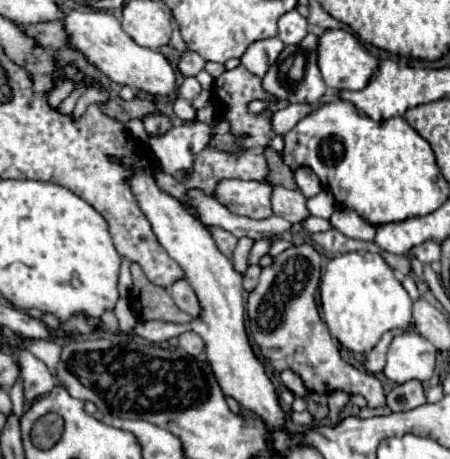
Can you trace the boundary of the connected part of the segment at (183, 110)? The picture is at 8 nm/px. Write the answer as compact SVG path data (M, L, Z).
M181 98L175 100L175 116L177 116L179 120L183 120L183 122L193 122L193 120L197 120L195 108L193 108L187 100L181 100Z

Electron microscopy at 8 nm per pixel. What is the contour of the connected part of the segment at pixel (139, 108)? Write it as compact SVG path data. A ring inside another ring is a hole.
M109 98L107 102L103 102L99 106L107 116L111 116L123 124L127 124L133 118L143 118L143 114L149 114L151 110L155 110L153 102L143 100L143 98L133 98L131 102L123 100L123 98Z

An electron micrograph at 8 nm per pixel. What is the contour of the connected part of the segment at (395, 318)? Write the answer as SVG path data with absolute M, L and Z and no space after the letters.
M347 252L333 258L322 274L319 292L323 320L331 336L335 336L343 348L357 354L367 354L385 332L407 328L413 322L411 298L379 254Z

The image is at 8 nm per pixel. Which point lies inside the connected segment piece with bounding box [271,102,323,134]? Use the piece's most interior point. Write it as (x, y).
(286, 119)

